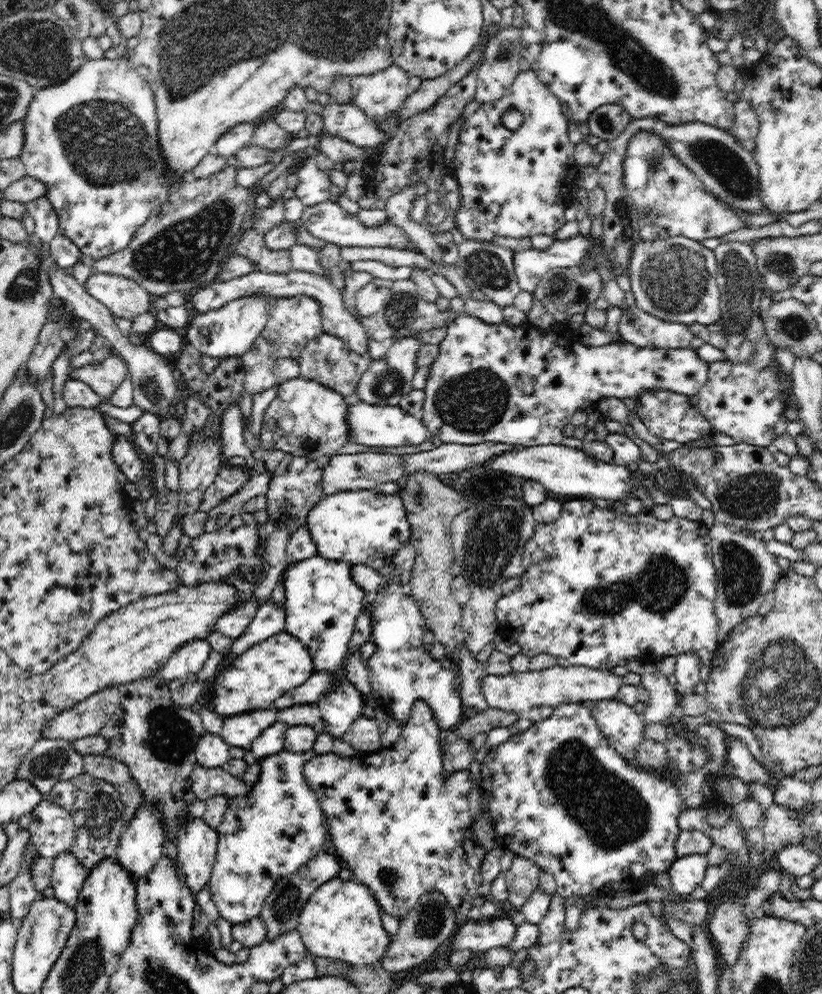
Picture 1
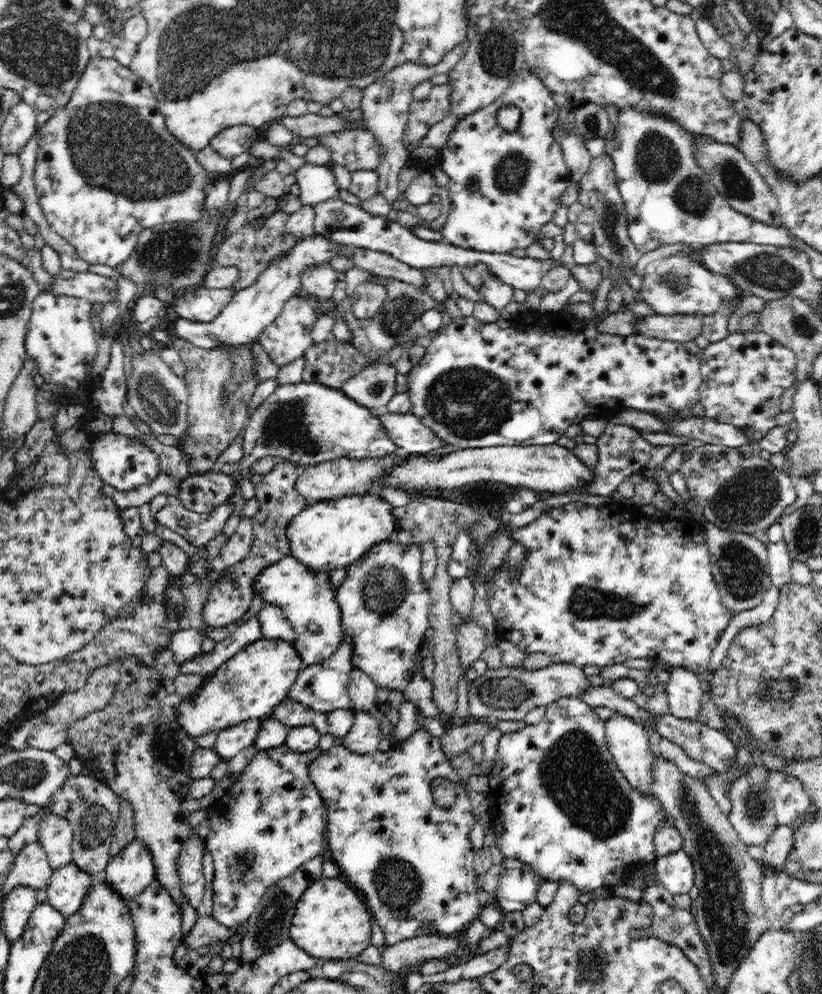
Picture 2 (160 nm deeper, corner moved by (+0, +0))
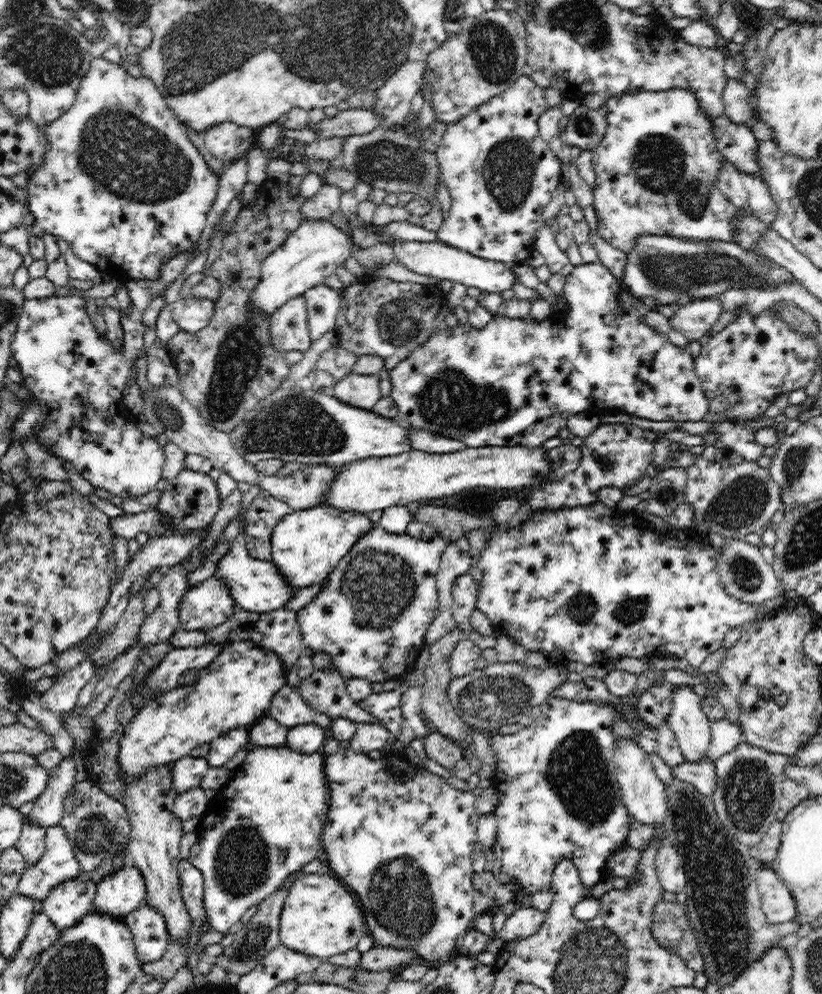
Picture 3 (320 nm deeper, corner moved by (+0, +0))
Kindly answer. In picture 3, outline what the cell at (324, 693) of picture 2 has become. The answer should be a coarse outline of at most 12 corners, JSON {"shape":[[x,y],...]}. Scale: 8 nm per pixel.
{"shape":[[332,668],[315,670],[297,691],[332,720],[381,724],[352,700]]}

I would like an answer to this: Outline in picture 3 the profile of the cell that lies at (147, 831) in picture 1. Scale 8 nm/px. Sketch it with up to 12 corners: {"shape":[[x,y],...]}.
{"shape":[[131,863],[96,883],[92,911],[124,920],[146,887]]}

